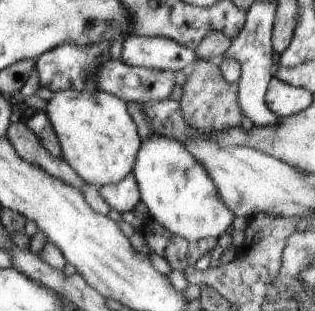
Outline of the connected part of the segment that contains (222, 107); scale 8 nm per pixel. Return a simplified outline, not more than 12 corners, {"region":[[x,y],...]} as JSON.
{"region":[[216,61],[185,72],[179,102],[201,133],[241,125],[238,85]]}

